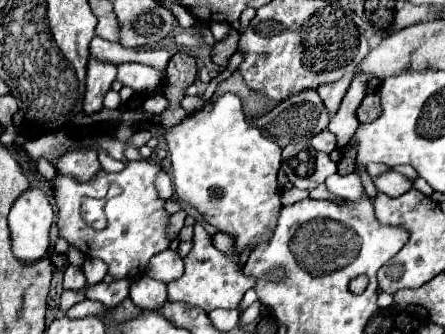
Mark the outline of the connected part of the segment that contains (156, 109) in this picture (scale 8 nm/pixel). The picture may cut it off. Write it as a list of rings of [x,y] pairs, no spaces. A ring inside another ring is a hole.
[[[154,95],[144,102],[142,108],[150,115],[160,115],[167,107],[167,99],[163,95]]]

